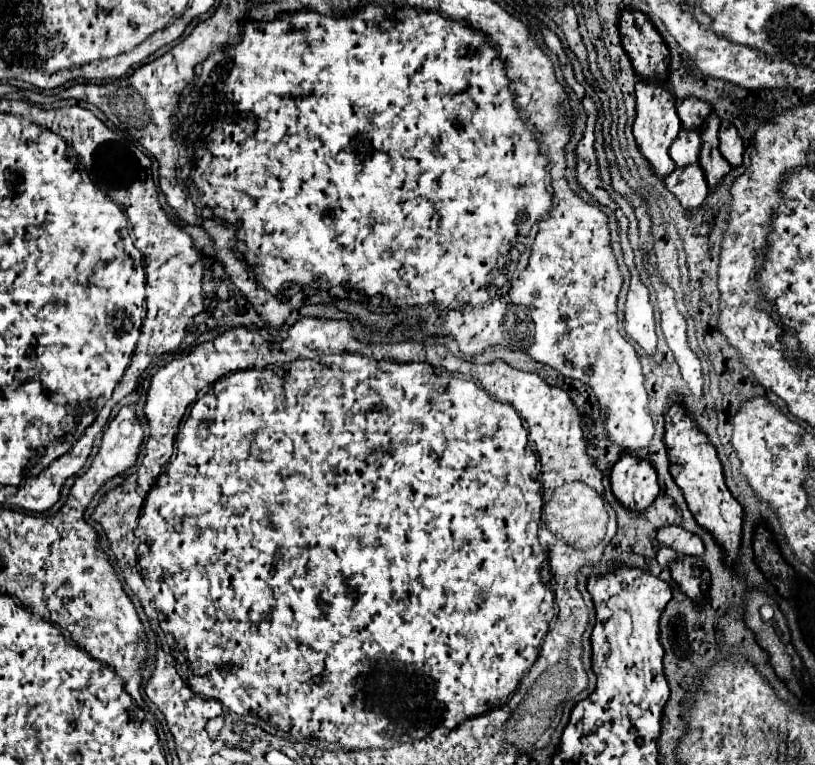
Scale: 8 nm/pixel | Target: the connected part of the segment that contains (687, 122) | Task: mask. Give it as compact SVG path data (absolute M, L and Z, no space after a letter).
M686 98L678 106L678 116L680 116L684 130L698 130L700 132L710 114L712 114L712 108L698 98Z

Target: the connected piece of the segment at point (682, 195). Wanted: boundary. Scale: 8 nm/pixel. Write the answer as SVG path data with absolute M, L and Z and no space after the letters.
M698 164L676 168L664 182L666 188L676 196L680 206L686 208L688 212L698 210L698 206L702 206L702 202L706 202L708 198L708 184Z

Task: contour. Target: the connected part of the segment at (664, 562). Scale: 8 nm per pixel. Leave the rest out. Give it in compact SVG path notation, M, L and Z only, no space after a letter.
M662 546L662 548L658 548L658 552L656 552L656 560L658 560L658 564L660 564L662 568L670 568L670 562L676 562L676 560L678 560L678 554L676 554L674 550Z

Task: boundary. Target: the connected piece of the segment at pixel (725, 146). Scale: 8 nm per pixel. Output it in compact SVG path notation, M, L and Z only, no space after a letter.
M722 122L720 130L718 130L718 138L720 138L722 156L730 162L732 168L738 168L742 164L744 144L742 144L742 138L738 136L736 128L730 122Z

